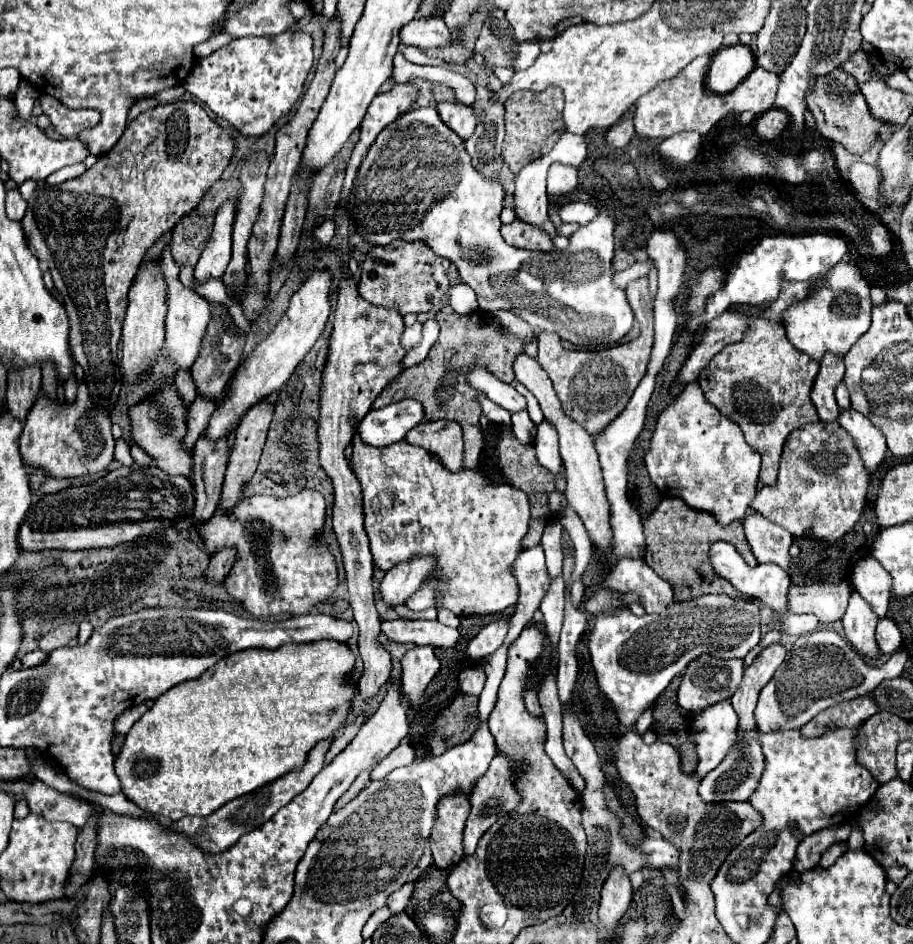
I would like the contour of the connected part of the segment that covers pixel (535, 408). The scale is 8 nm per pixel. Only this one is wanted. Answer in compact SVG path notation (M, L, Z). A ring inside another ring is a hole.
M516 385L516 391L520 391L524 397L526 397L526 401L528 401L528 413L530 413L530 419L536 423L536 425L540 425L542 421L544 421L544 415L542 415L542 411L540 411L540 405L538 405L538 399L528 391L528 389L524 389L522 385Z

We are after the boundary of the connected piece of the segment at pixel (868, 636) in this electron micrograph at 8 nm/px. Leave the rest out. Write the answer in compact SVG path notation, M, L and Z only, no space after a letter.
M852 595L842 621L844 621L846 639L860 655L870 657L874 661L882 657L882 651L878 649L878 643L874 639L878 619L876 615L872 615L872 611L868 611L868 603L864 603L860 595Z

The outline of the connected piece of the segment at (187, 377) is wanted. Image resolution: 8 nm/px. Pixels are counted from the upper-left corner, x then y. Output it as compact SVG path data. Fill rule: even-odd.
M178 371L175 376L175 384L184 404L190 407L197 395L190 371Z

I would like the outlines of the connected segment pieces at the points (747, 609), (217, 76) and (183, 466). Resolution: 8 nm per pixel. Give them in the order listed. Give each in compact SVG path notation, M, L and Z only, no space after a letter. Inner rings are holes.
M622 595L612 613L598 613L590 629L590 661L598 677L598 687L610 701L618 723L630 727L670 685L670 681L682 673L690 661L708 653L718 659L744 659L760 643L760 607L754 601L746 601L730 595L700 595L694 599L678 601L664 613L636 617L628 609L628 601Z
M286 31L274 37L242 37L200 59L184 81L184 89L208 105L216 117L240 129L242 135L262 135L292 109L310 67L312 37L304 31Z
M164 387L164 391L156 393L152 399L136 405L130 409L130 419L132 419L132 443L142 447L148 455L156 457L156 465L160 465L168 473L180 473L188 475L192 473L192 455L188 451L180 451L180 435L184 435L184 419L186 419L186 409L182 401L178 399L176 387Z

